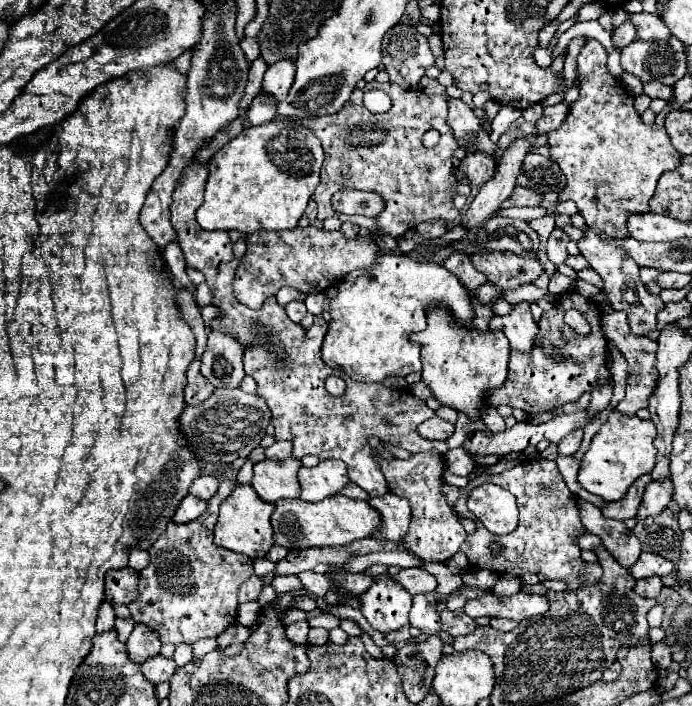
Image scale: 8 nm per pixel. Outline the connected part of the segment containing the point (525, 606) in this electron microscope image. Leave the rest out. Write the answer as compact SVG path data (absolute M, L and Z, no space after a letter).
M488 590L484 596L478 596L474 600L468 600L464 606L464 612L470 618L510 618L510 620L524 620L542 616L548 612L548 600L546 596L518 592L512 596L496 596L492 590Z

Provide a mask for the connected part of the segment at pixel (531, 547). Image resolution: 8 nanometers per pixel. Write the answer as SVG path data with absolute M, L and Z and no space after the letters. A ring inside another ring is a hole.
M532 458L522 460L520 464L512 466L510 470L504 470L502 474L484 474L478 476L478 482L492 482L502 488L508 488L520 508L520 524L518 528L508 536L496 536L488 532L482 522L478 522L472 512L466 508L466 498L470 492L470 484L466 488L460 488L460 496L454 504L460 518L468 518L476 522L476 530L466 536L466 540L460 546L460 552L466 554L468 564L472 568L484 568L496 574L508 574L508 576L524 576L528 574L542 574L548 580L566 580L568 590L576 590L580 586L596 584L602 576L602 568L598 562L586 564L580 558L578 548L578 534L584 532L584 526L578 516L576 498L570 494L568 486L564 484L556 462L544 460L544 458ZM494 544L500 548L494 550Z

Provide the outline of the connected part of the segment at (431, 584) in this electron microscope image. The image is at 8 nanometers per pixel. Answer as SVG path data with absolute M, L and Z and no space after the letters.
M408 568L400 570L394 576L410 594L420 594L420 592L432 592L436 588L436 578L428 574L422 568Z

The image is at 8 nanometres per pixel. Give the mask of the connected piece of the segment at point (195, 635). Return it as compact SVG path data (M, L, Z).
M222 480L218 494L208 500L208 512L202 518L196 518L188 524L174 524L170 522L166 532L156 540L150 548L150 564L142 570L138 580L138 598L128 606L132 620L136 624L144 624L150 630L156 630L162 644L194 644L202 638L218 638L230 624L236 622L238 616L238 588L244 580L248 580L254 572L252 558L244 558L244 554L236 554L232 550L224 550L212 542L212 528L218 518L220 502L232 492L236 480Z

